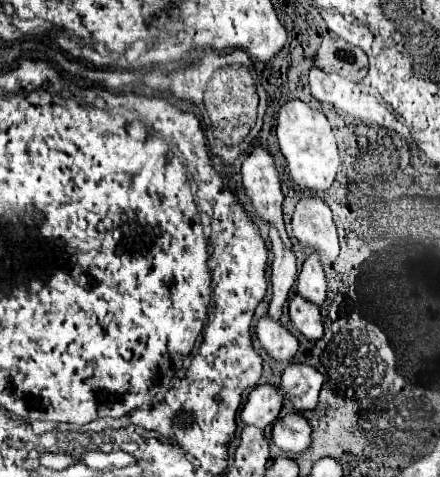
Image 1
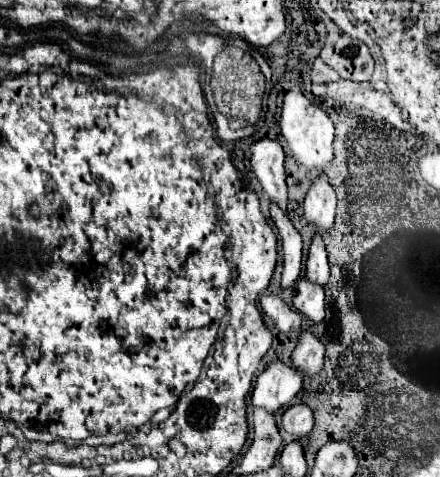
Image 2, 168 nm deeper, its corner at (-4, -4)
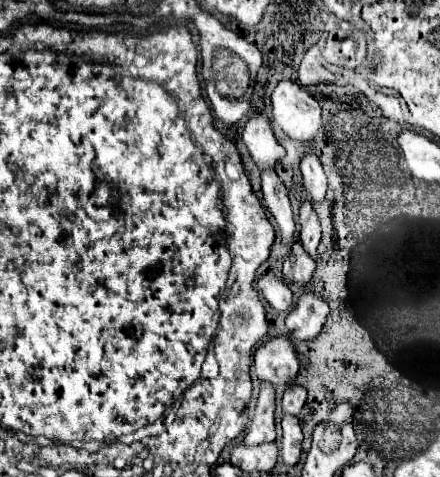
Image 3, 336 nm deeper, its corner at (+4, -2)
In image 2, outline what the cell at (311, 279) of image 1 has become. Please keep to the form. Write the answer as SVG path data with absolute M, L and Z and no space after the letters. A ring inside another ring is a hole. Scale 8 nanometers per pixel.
M318 232L314 234L312 244L310 244L310 252L308 252L308 260L306 260L306 276L308 276L308 280L322 284L322 286L328 282L328 276L330 276L324 240Z

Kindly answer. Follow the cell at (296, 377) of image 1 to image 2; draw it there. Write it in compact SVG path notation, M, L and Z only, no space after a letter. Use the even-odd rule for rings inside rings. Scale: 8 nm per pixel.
M302 330L292 352L292 366L304 374L318 374L324 366L324 344L310 330Z

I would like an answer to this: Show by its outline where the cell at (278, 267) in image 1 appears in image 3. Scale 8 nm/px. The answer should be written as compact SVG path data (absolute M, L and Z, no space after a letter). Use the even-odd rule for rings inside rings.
M274 172L262 174L262 194L264 194L264 202L266 202L268 212L272 214L274 222L278 224L282 244L290 244L296 226L294 226L294 220L292 220L288 190Z

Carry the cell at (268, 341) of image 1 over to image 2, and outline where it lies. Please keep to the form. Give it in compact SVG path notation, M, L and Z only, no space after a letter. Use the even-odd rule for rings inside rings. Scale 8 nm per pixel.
M264 294L260 296L260 308L266 316L274 320L274 326L284 332L296 336L302 330L302 316L300 312L294 312L280 296L276 294Z

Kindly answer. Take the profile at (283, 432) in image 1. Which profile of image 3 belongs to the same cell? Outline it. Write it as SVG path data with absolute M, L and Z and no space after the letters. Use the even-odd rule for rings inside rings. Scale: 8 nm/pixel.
M288 386L282 396L282 412L290 416L298 416L306 402L306 390L302 386Z

